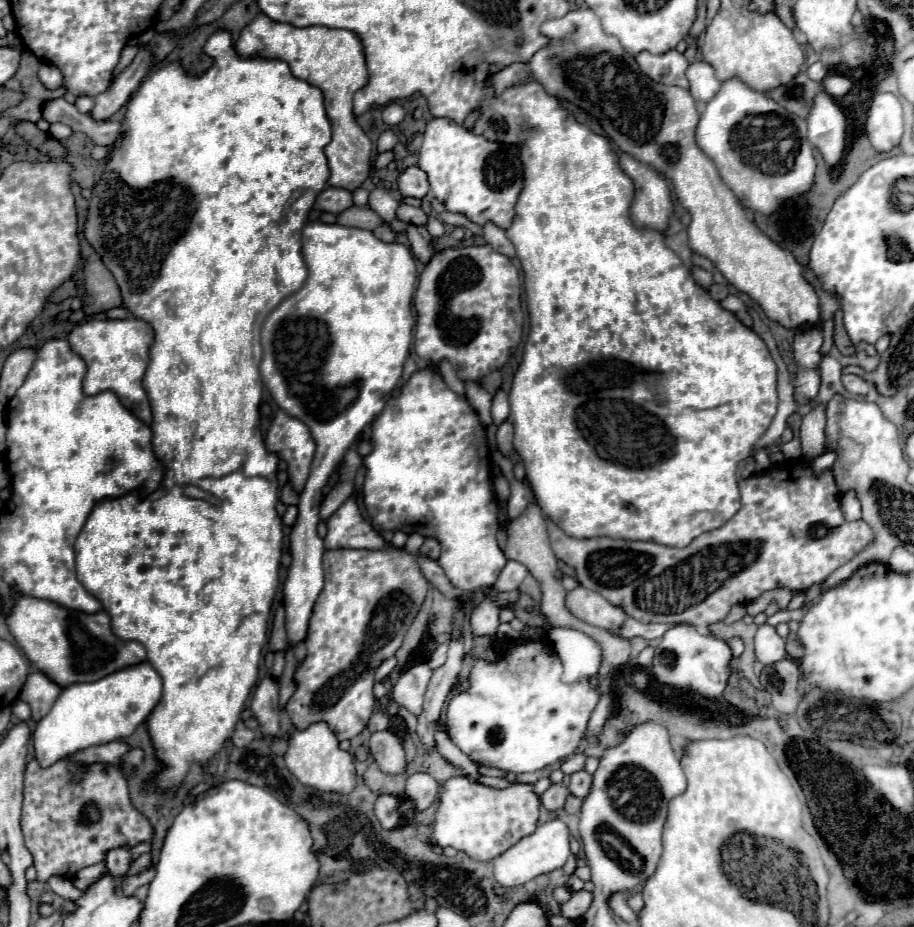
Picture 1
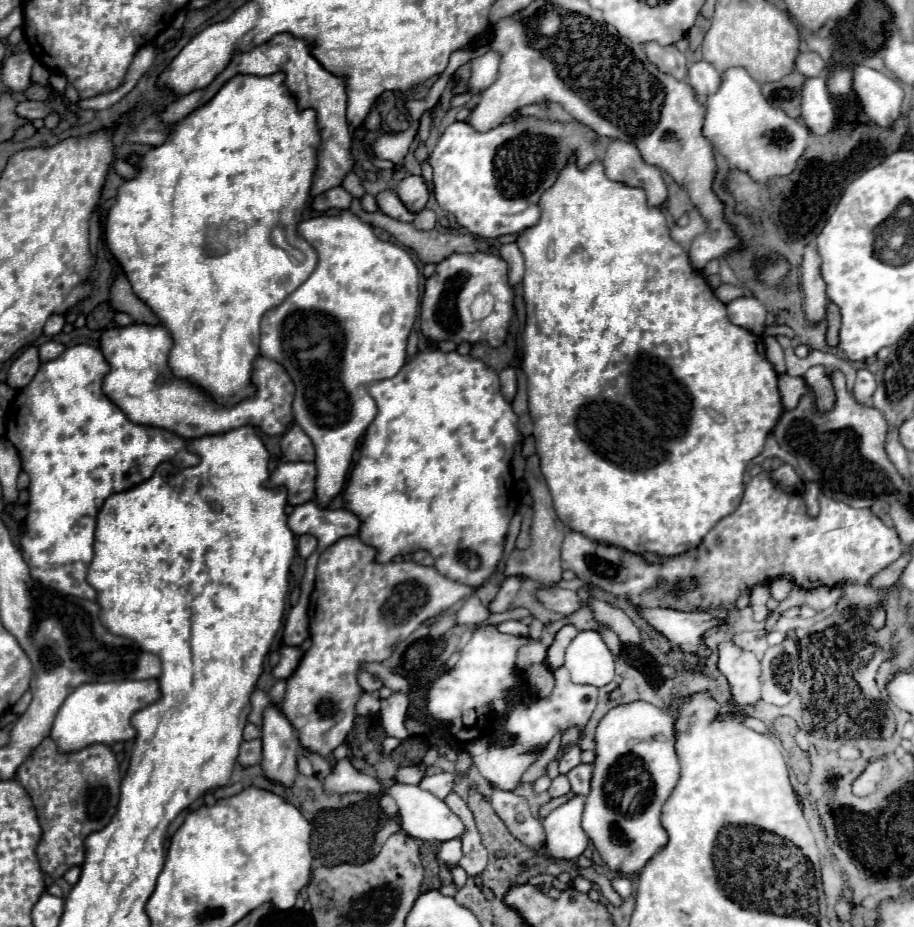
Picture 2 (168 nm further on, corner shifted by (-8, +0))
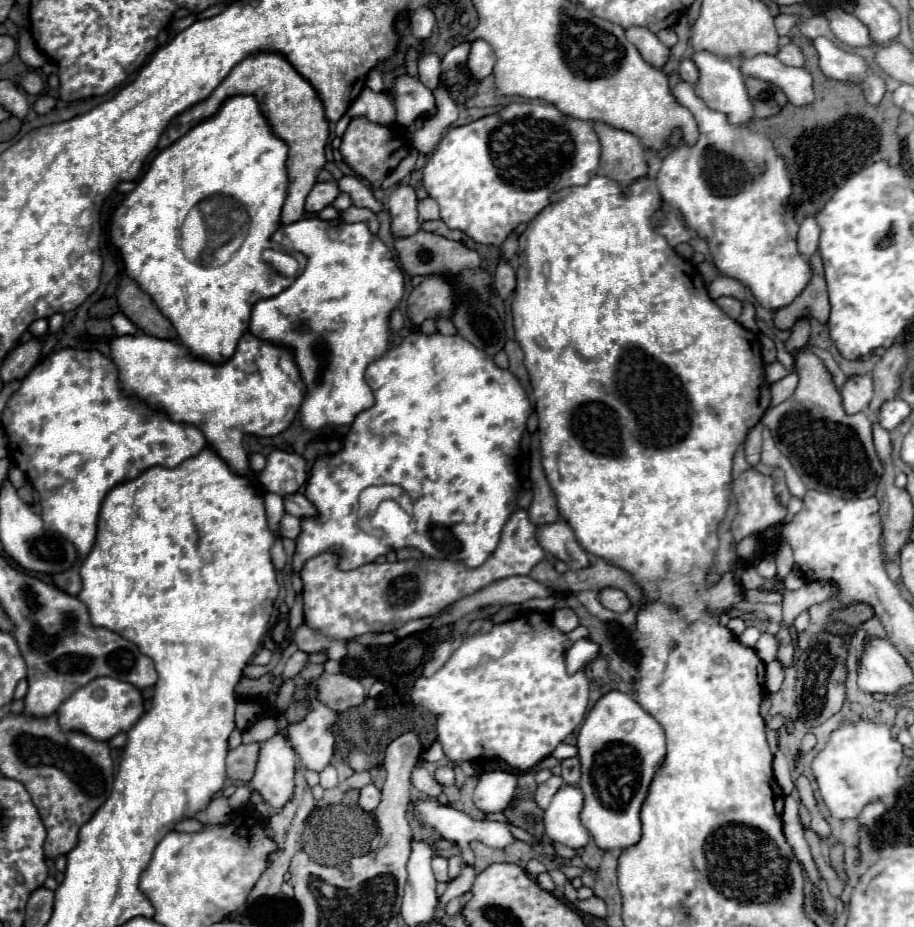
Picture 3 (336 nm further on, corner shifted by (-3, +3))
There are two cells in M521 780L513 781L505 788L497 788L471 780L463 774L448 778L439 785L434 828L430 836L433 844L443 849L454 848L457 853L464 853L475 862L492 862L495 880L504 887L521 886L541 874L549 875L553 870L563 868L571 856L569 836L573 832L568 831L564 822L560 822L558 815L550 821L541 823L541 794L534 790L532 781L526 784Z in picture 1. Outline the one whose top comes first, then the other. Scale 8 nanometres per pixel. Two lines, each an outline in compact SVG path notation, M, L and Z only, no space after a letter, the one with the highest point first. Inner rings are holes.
M463 774L448 778L446 782L439 785L434 828L432 828L430 836L433 844L441 846L443 849L454 848L457 853L464 853L475 862L485 863L494 861L497 856L518 844L522 838L531 836L541 823L541 794L534 790L532 781L526 784L521 780L513 781L505 788L497 788L471 780Z
M557 815L550 821L540 823L531 836L522 838L518 844L513 845L512 848L506 850L492 861L493 875L501 886L521 886L521 884L529 883L533 878L541 874L549 875L553 870L563 868L568 857L571 856L569 836L573 832L572 830L568 831L566 824L560 822L559 818L560 816Z

